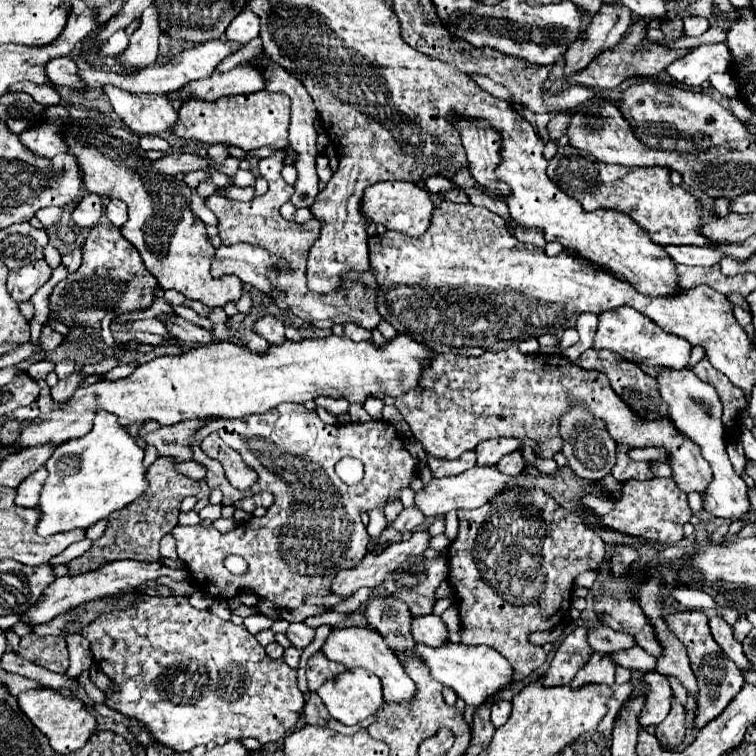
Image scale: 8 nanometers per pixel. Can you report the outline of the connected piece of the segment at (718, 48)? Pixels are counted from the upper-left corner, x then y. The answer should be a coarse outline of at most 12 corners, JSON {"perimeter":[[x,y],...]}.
{"perimeter":[[705,43],[667,67],[677,83],[699,87],[731,71],[725,43]]}

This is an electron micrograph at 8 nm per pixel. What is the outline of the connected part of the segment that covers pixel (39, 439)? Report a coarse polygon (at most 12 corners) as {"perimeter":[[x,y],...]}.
{"perimeter":[[403,333],[197,345],[103,379],[13,445],[123,425],[401,397],[435,353]]}

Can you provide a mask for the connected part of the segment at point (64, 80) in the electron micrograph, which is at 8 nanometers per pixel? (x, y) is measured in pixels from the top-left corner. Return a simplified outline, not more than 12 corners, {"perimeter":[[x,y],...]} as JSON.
{"perimeter":[[71,57],[45,65],[49,83],[81,89],[77,63]]}

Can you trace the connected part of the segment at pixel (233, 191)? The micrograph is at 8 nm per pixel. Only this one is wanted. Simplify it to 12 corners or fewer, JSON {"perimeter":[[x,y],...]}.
{"perimeter":[[227,185],[227,197],[251,201],[255,187]]}

